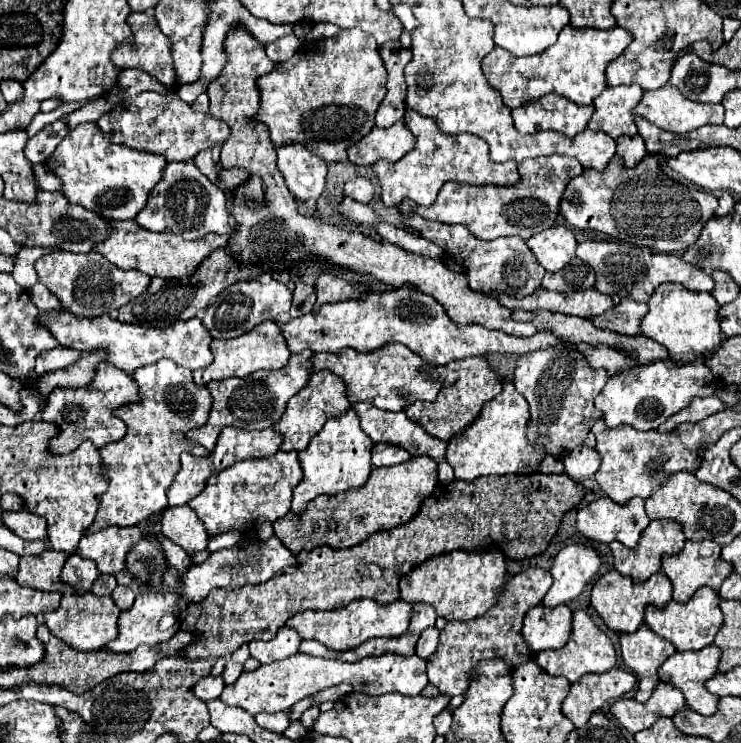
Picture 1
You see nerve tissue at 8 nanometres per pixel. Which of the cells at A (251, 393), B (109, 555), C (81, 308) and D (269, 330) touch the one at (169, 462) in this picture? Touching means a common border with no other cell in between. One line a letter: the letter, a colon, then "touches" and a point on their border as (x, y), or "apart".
A: touches (201, 425)
B: touches (112, 526)
C: apart
D: touches (195, 382)

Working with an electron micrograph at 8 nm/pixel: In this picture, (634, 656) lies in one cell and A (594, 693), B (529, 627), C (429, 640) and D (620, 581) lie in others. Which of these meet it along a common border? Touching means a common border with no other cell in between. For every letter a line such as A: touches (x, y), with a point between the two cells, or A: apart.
A: touches (632, 673)
B: apart
C: apart
D: touches (634, 630)

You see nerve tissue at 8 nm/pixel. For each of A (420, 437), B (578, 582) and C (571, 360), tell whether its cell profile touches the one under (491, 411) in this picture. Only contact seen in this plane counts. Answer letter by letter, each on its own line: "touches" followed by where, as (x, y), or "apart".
A: touches (446, 450)
B: apart
C: touches (528, 418)

